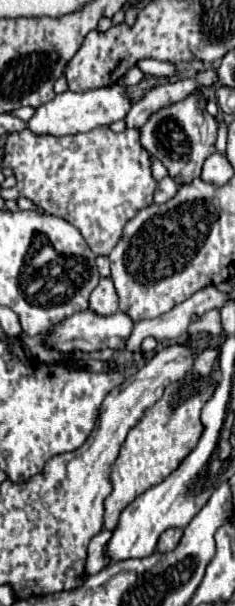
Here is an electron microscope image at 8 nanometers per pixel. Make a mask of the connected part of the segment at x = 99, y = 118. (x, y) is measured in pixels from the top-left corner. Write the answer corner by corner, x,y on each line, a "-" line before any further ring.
115,84
109,88
95,88
89,92
63,92
57,94
49,104
43,104
35,110
33,118
27,122
31,126
31,132
37,136
67,136
67,134
79,134
89,132
97,126
105,126
117,120
125,118
125,112
129,110
129,100
125,98
125,88

